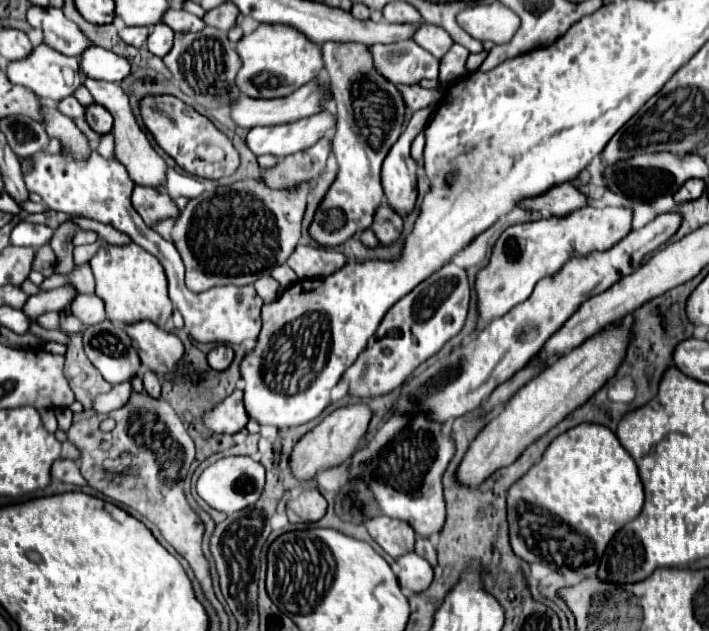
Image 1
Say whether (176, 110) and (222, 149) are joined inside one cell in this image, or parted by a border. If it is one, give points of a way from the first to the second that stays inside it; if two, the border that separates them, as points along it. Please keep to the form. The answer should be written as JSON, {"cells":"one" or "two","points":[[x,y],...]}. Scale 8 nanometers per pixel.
{"cells":"one","points":[[206,134]]}

